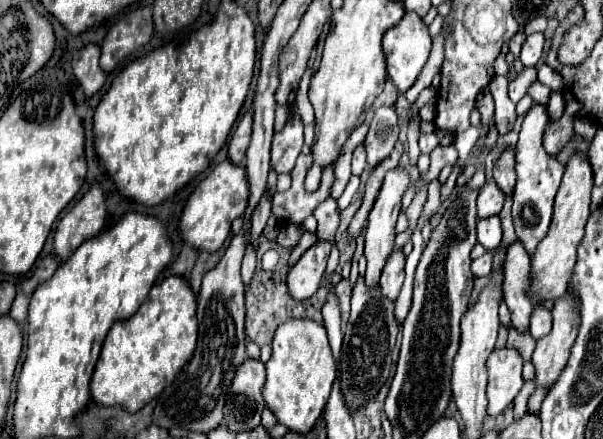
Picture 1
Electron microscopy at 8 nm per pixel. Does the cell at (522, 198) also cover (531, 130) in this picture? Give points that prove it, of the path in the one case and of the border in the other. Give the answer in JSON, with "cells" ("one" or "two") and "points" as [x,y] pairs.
{"cells":"one","points":[[532,164]]}

